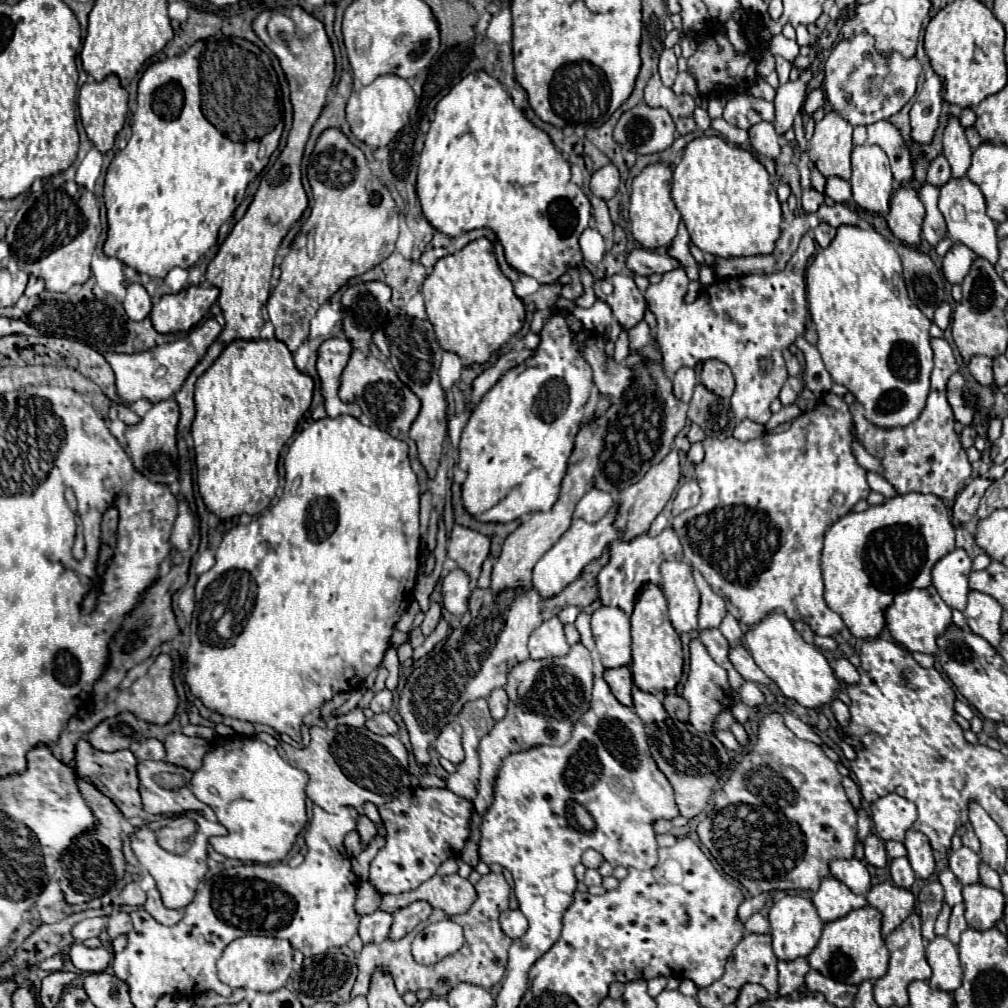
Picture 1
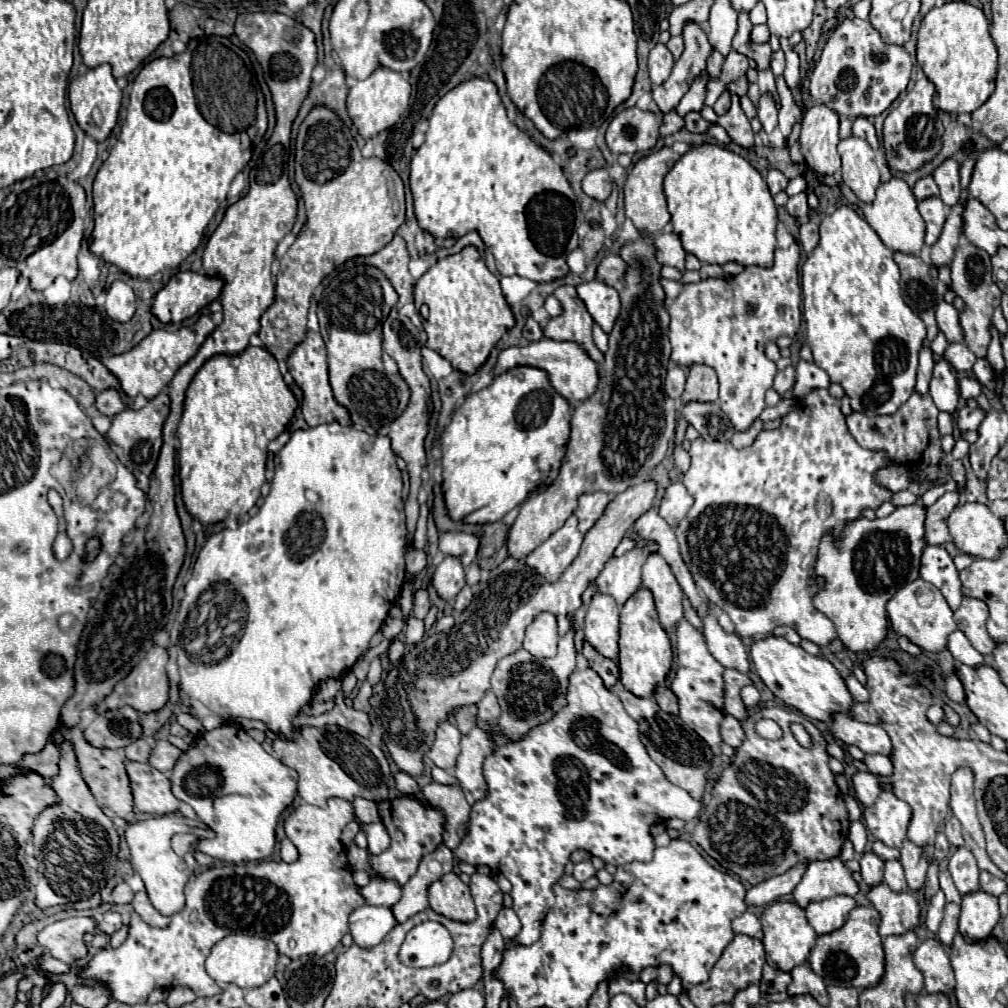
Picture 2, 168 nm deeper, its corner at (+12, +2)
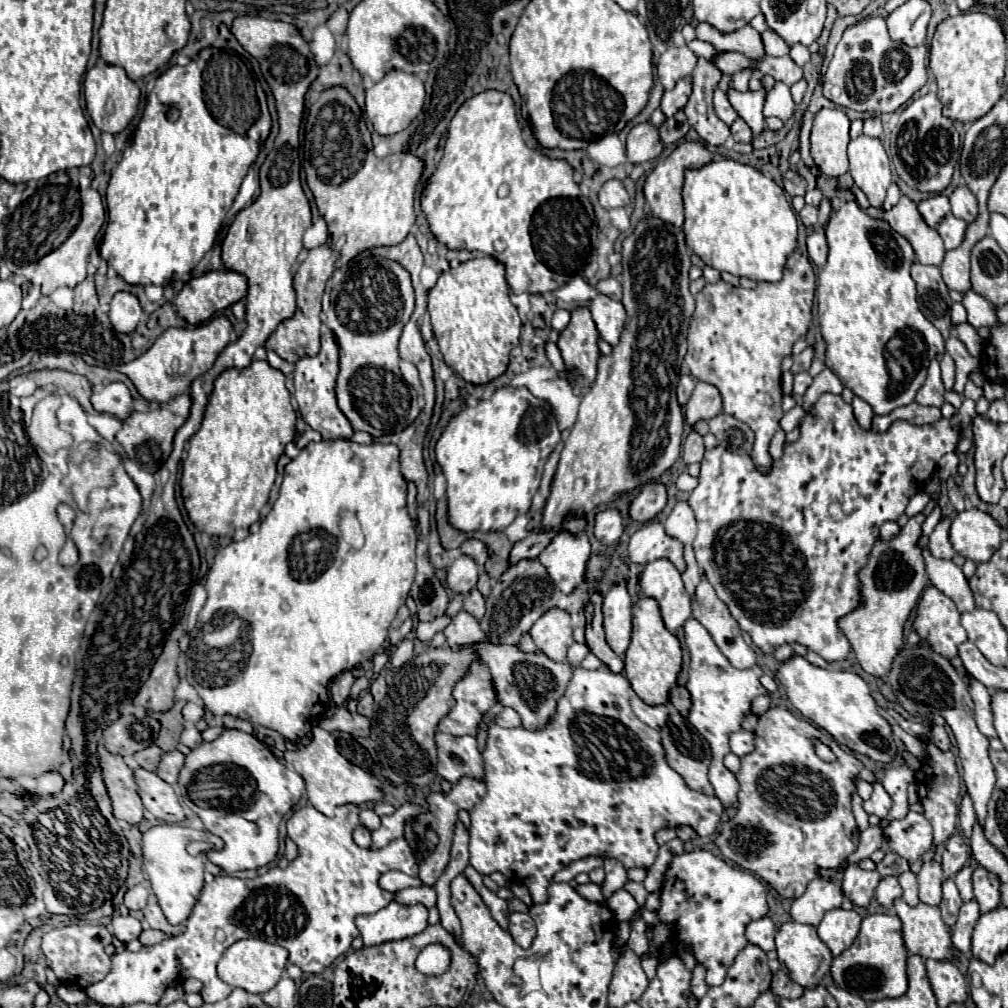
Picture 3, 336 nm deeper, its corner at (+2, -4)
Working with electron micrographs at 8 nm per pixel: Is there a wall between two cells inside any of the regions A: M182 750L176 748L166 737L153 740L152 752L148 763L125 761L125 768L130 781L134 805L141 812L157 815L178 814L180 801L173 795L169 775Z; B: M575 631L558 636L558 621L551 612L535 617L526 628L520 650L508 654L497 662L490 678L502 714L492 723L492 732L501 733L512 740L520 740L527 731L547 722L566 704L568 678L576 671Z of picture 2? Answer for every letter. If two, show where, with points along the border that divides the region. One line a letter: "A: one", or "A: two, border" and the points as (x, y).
A: two, border (148, 762), (158, 769), (168, 776)
B: two, border (560, 637), (557, 640), (557, 651), (553, 657), (537, 657), (524, 647), (521, 647)

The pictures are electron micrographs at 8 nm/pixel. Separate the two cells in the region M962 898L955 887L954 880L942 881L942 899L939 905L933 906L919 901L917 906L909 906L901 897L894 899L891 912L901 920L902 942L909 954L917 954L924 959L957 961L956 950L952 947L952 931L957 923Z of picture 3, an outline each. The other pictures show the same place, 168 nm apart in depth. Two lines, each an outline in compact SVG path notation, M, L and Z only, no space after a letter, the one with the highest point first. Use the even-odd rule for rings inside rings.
M954 880L942 881L942 899L938 908L944 924L950 931L953 931L955 923L957 923L961 905L963 905L963 901L955 887Z
M901 897L894 899L891 912L901 920L902 942L909 954L917 954L924 959L957 961L956 950L952 947L952 931L944 924L938 905L933 906L919 901L917 906L909 906Z

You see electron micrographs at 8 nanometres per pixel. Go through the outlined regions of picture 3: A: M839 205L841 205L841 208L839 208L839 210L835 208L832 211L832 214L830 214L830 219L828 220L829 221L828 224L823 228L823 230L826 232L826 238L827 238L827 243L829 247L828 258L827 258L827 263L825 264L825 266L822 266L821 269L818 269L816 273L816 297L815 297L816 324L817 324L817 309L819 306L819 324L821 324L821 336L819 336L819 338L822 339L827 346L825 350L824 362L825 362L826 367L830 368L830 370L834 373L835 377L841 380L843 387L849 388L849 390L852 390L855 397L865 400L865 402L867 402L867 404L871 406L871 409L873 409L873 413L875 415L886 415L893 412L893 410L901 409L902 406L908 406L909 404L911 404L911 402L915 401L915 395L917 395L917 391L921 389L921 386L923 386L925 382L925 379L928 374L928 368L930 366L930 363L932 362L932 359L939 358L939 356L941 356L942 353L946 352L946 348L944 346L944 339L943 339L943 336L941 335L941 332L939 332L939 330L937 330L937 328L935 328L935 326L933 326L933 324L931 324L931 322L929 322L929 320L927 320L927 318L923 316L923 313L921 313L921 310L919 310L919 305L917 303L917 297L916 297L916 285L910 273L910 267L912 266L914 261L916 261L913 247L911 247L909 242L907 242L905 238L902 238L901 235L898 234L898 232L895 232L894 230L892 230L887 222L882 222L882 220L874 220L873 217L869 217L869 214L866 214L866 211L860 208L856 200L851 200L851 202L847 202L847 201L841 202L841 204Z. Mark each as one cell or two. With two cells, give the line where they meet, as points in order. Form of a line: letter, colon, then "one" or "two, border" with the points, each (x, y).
A: one

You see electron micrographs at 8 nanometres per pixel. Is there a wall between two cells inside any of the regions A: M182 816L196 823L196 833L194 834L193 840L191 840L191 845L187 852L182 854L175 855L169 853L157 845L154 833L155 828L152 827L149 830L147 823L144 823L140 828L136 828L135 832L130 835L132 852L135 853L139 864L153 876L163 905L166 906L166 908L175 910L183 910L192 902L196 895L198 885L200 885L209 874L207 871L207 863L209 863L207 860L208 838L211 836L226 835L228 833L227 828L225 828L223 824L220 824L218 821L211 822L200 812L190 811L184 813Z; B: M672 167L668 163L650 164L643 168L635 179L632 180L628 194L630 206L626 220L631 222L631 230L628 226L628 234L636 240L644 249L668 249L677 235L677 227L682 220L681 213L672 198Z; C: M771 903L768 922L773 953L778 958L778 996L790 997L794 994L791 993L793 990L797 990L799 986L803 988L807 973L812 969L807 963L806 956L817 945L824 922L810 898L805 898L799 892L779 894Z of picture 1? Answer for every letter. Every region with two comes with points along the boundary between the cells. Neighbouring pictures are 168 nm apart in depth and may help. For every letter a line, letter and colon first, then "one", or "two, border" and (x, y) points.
A: one
B: one
C: two, border (805, 958), (800, 956), (778, 961)

